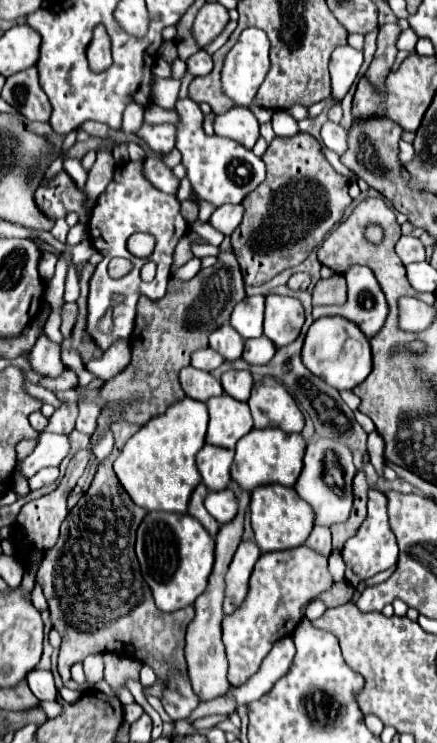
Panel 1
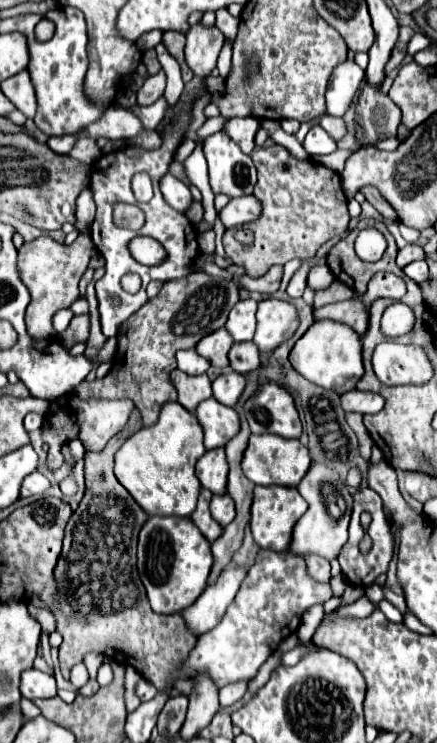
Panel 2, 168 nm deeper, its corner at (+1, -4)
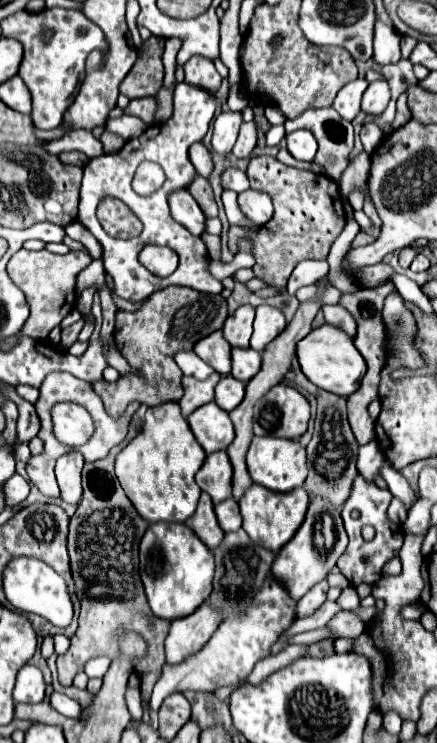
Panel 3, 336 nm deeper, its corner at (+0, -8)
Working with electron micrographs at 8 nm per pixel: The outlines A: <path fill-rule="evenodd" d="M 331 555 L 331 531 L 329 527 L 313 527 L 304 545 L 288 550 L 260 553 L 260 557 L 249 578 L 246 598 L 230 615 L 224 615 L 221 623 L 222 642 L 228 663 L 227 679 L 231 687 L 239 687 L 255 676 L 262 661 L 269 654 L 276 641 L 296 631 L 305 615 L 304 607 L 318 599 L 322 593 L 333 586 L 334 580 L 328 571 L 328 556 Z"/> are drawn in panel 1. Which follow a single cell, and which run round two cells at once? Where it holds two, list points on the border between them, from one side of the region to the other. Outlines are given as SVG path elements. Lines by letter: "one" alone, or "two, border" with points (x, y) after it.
A: two, border (304, 545), (317, 551), (326, 559)

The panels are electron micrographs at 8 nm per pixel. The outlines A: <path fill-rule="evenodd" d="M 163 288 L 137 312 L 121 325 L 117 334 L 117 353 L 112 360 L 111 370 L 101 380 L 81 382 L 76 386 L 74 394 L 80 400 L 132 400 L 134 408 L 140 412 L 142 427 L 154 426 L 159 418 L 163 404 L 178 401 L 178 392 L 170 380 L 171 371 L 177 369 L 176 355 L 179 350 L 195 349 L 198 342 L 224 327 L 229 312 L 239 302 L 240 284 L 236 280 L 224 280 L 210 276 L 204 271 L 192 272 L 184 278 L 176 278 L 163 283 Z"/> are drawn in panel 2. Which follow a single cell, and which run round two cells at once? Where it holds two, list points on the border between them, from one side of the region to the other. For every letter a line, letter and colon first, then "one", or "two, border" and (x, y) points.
A: one

